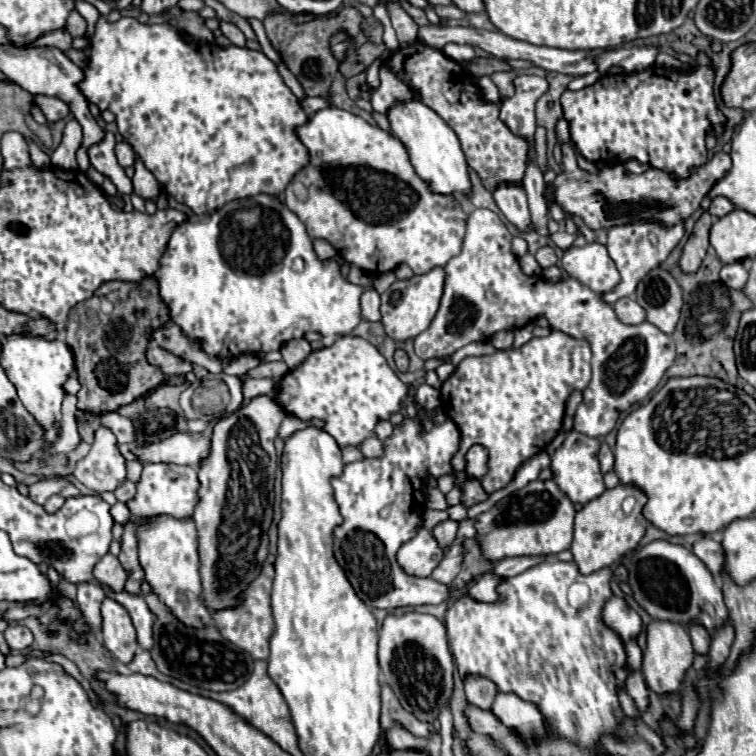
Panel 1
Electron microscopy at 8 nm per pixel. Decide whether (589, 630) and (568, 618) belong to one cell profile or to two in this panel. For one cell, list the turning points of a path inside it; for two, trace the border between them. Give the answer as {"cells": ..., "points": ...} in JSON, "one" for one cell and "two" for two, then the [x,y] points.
{"cells":"one","points":[[579,628]]}

